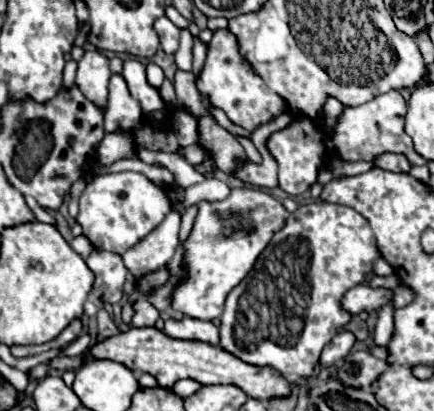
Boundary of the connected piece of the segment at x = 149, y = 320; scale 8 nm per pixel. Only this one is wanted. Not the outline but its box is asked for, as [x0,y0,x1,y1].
[131,299,159,327]

